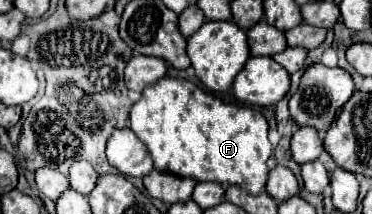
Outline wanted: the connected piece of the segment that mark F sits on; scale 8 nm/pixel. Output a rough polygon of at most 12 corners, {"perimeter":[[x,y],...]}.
{"perimeter":[[179,77],[149,85],[131,131],[155,169],[257,195],[263,113]]}

